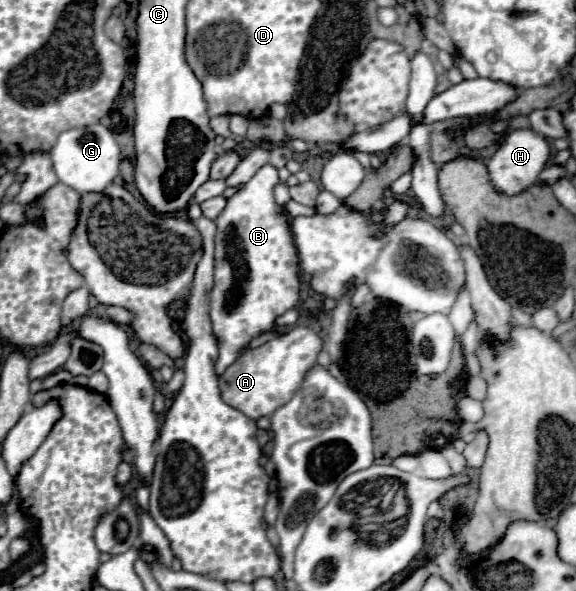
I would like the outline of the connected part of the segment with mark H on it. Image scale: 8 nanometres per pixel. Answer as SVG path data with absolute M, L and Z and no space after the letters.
M524 128L514 130L506 136L506 140L496 150L496 154L488 160L490 180L498 192L518 194L536 182L536 178L544 170L548 158L550 158L550 146L544 136L536 134L534 130L524 130Z

